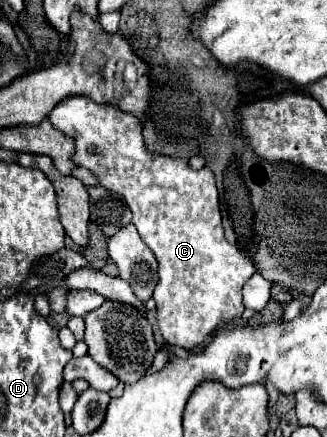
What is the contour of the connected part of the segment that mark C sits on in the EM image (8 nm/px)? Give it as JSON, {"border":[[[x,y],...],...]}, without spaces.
{"border":[[[69,96],[49,112],[49,122],[65,136],[75,140],[73,162],[91,170],[101,186],[121,194],[131,208],[133,224],[139,230],[139,236],[159,262],[159,282],[155,286],[153,300],[157,304],[157,322],[165,342],[193,350],[203,346],[205,340],[221,326],[239,318],[245,310],[241,302],[241,288],[247,278],[253,276],[255,266],[237,246],[225,240],[219,192],[213,172],[207,166],[201,170],[189,168],[187,158],[149,152],[141,136],[141,120],[129,112],[121,112],[115,104],[97,104],[87,96]]]}

